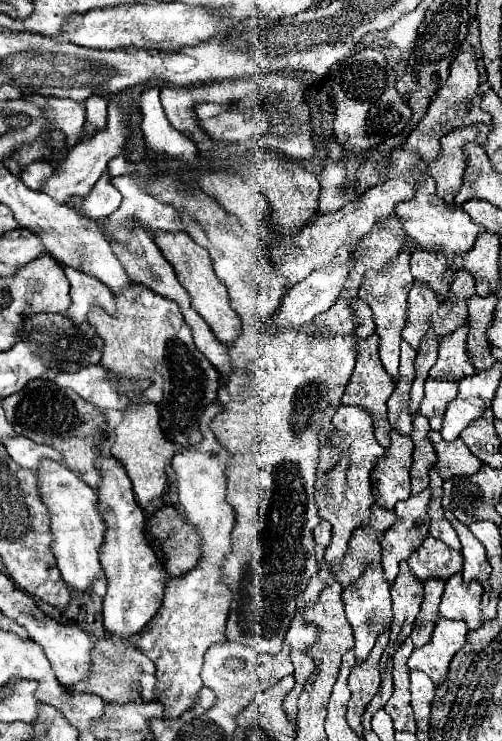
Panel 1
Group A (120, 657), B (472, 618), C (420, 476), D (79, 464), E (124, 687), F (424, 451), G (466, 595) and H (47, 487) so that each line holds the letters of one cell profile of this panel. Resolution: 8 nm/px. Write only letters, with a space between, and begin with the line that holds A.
A E
B G
C F
D
H

